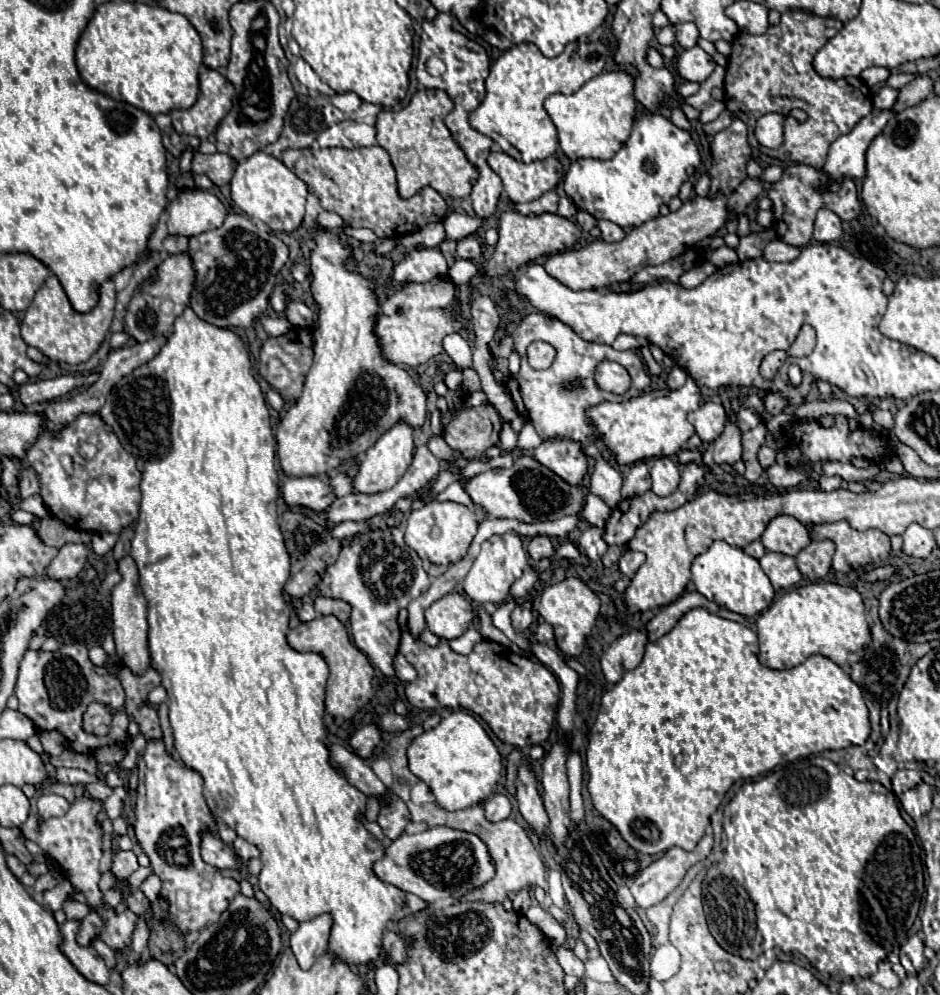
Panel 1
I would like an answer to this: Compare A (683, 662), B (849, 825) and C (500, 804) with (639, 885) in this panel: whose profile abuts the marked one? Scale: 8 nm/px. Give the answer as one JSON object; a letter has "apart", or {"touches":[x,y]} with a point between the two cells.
{"A":{"touches":[678,847]},"B":{"touches":[712,840]},"C":"apart"}

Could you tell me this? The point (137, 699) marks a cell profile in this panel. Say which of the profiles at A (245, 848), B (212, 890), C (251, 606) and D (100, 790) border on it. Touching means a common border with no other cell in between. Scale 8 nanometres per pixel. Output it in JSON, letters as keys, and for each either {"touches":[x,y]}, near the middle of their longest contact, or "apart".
{"A":"apart","B":{"touches":[154,739]},"C":{"touches":[159,672]},"D":"apart"}

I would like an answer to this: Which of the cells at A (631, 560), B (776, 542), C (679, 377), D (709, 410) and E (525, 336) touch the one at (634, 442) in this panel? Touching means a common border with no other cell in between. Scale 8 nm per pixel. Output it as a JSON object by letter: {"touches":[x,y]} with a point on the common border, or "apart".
{"A":"apart","B":"apart","C":{"touches":[677,388]},"D":{"touches":[690,421]},"E":{"touches":[612,402]}}

